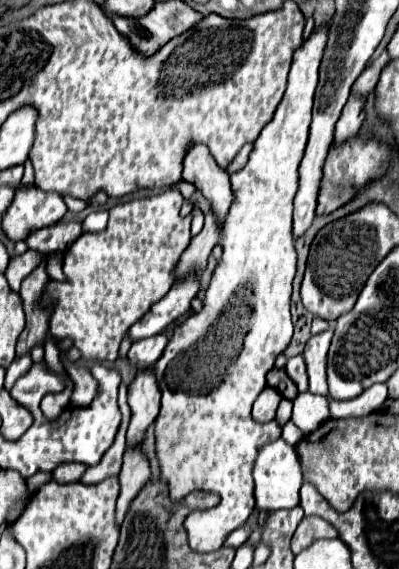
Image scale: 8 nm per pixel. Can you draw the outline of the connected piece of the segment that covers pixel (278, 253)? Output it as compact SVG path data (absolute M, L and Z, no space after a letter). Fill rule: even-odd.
M327 26L315 30L313 36L305 40L305 44L293 54L287 90L275 110L273 120L261 130L245 168L231 176L235 202L225 218L221 236L223 256L207 288L203 310L191 314L179 326L163 356L153 366L157 384L161 388L161 412L159 420L155 420L155 454L161 468L161 480L167 480L169 498L179 502L195 490L217 492L221 496L221 502L215 508L203 510L203 514L189 514L185 518L189 546L195 552L211 552L221 548L225 536L245 524L255 508L253 462L257 460L257 450L261 450L265 442L273 442L273 438L281 436L281 426L277 426L277 420L257 422L251 416L251 406L265 388L265 374L273 368L275 356L287 348L293 336L289 298L297 256L291 234L291 212L299 180L297 168L307 144L313 94L325 42Z

